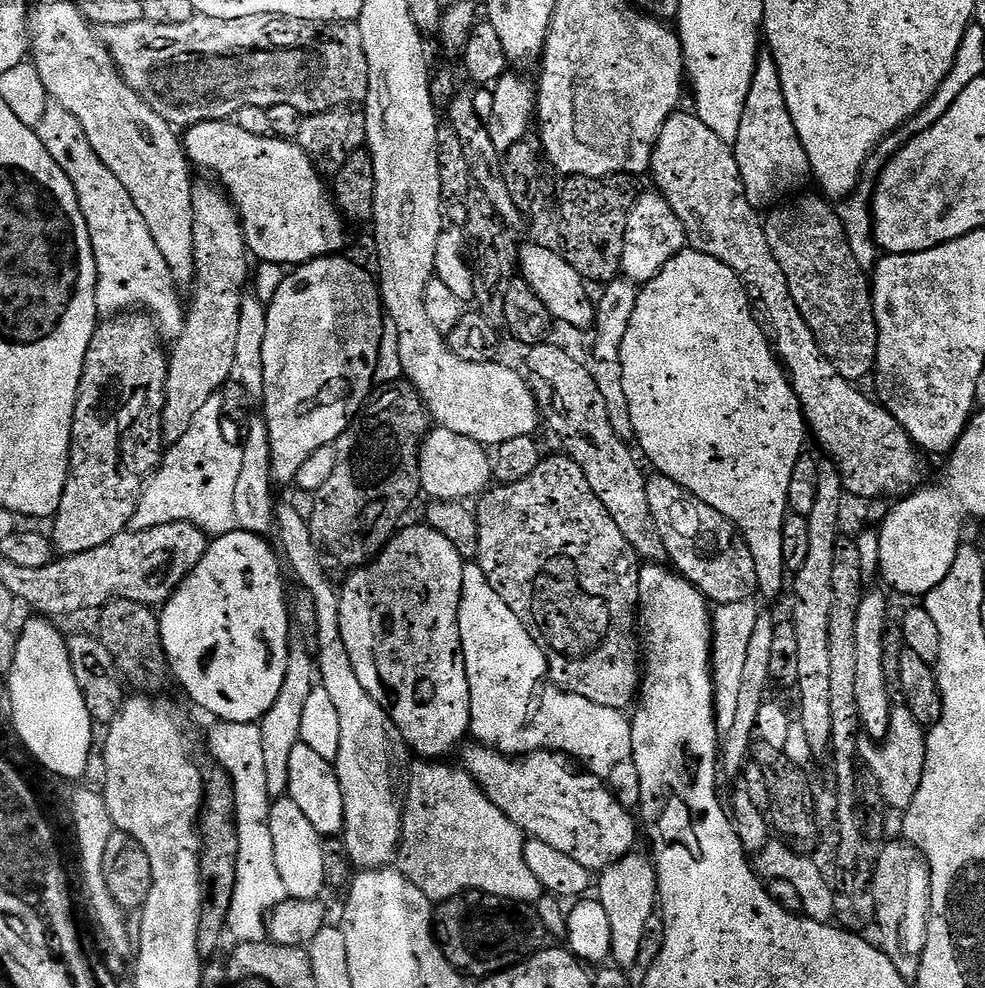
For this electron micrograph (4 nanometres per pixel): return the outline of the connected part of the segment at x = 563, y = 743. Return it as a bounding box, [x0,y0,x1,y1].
[458,562,631,778]

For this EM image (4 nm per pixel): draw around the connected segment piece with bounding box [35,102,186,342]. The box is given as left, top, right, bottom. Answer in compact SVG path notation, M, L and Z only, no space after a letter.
M49 103L45 117L40 125L35 128L40 135L42 146L50 150L50 158L66 170L66 178L74 186L78 194L78 202L82 206L82 214L86 218L86 226L90 230L90 242L94 250L94 262L96 263L96 310L101 317L111 318L133 310L143 310L147 315L153 317L159 327L161 337L165 341L174 342L182 334L184 329L184 317L186 315L186 304L180 301L181 289L176 283L176 279L170 274L170 266L166 266L166 258L162 258L162 250L158 250L158 245L154 243L154 238L150 238L150 230L138 214L138 206L130 198L126 186L106 170L102 158L94 154L94 146L86 138L78 118L70 114L61 104Z

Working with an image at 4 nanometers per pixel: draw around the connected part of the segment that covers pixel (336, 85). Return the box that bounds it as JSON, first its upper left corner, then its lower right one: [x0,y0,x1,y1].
[102,14,368,130]

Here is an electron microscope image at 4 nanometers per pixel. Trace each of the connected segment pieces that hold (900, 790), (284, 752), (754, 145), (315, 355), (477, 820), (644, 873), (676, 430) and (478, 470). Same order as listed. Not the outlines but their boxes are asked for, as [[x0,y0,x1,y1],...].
[[859,706,927,810],[259,634,318,798],[734,51,813,210],[262,254,386,485],[398,762,545,902],[598,850,658,970],[622,247,806,600],[420,427,493,502]]

